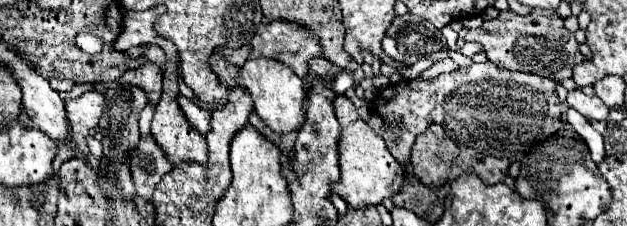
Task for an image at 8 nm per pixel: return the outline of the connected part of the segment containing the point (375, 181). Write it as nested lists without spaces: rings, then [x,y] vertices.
[[[344,95],[334,99],[334,113],[342,127],[342,137],[338,141],[338,161],[340,161],[340,181],[334,183],[332,193],[340,195],[350,207],[360,209],[366,205],[378,205],[382,199],[398,193],[404,181],[402,165],[390,155],[382,137],[378,137],[372,127],[362,121],[356,113],[352,101]]]

